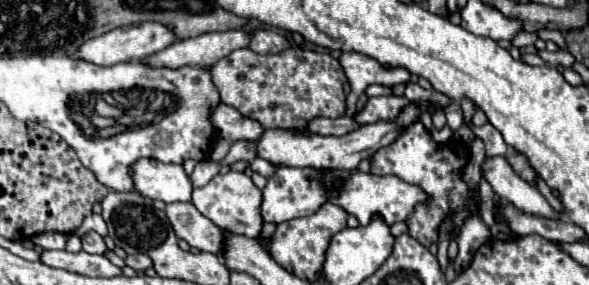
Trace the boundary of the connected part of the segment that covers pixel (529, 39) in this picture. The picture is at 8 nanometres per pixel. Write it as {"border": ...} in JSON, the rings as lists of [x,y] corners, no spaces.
{"border":[[[520,30],[518,34],[514,34],[514,38],[510,40],[510,44],[512,46],[516,46],[516,48],[522,48],[522,46],[530,46],[530,44],[534,44],[536,42],[536,34],[530,34],[530,32],[524,32],[524,30]]]}

